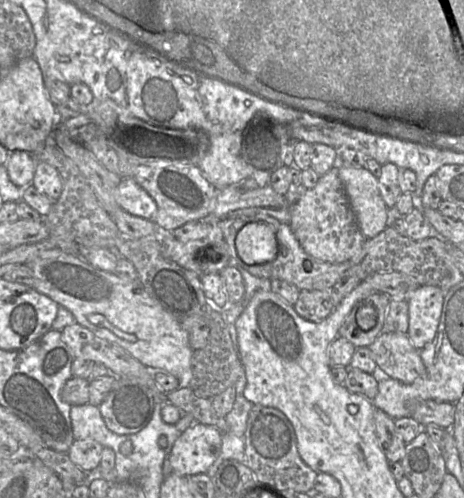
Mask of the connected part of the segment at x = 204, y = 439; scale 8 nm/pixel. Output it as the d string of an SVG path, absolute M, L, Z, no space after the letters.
M195 422L175 440L168 454L174 473L190 476L206 473L218 458L222 433L214 426Z

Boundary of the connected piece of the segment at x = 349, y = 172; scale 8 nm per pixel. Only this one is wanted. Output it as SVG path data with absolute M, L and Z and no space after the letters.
M341 163L336 168L360 231L366 239L374 238L387 227L388 214L378 178L365 168Z

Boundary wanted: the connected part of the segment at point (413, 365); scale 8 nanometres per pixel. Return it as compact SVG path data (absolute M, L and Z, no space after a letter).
M382 332L369 346L372 358L390 378L405 384L411 384L418 378L425 378L426 368L417 350L406 334Z

